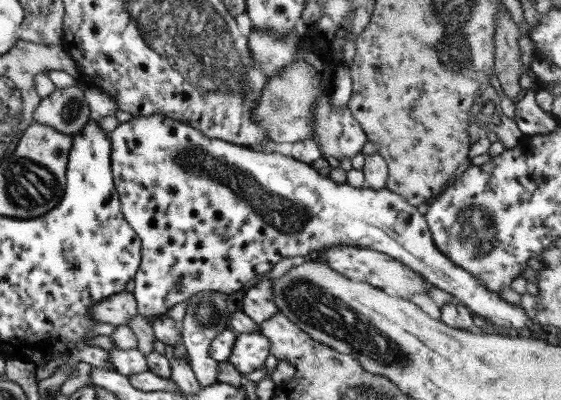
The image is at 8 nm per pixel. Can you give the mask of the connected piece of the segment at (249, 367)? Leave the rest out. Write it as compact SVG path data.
M259 329L237 333L228 362L240 373L251 373L255 369L263 369L265 360L270 356L270 349L268 339Z

